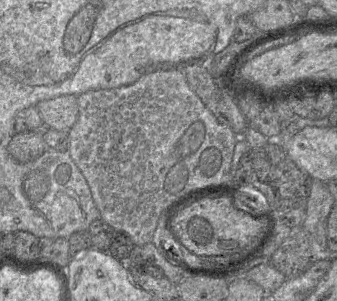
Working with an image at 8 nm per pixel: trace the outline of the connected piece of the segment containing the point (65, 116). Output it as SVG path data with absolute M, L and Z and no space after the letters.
M67 94L40 101L36 108L43 120L44 128L69 131L78 118L77 95Z

